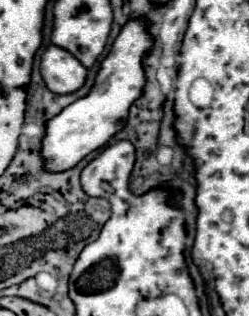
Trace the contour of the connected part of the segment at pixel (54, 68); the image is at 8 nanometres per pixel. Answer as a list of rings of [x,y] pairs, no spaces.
[[[51,45],[41,57],[41,75],[53,93],[67,95],[79,91],[85,85],[87,69],[77,59],[73,59],[69,51]]]

